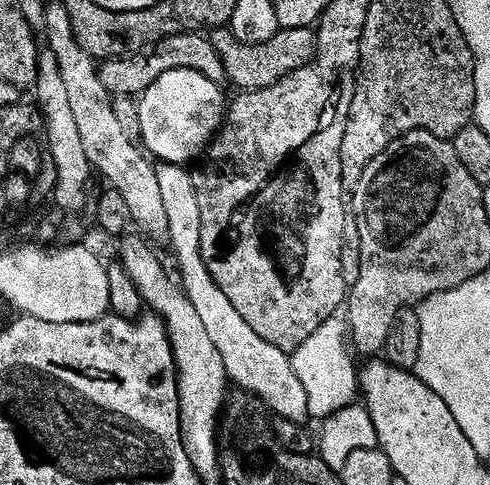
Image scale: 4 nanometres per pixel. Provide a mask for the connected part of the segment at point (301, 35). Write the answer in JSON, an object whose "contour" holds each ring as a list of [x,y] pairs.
{"contour":[[[229,27],[216,28],[212,33],[216,54],[224,62],[227,81],[238,90],[267,88],[303,68],[314,59],[316,32],[314,28],[283,28],[263,44],[245,44],[234,37]]]}

